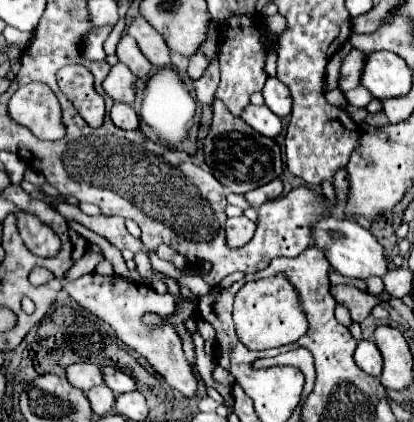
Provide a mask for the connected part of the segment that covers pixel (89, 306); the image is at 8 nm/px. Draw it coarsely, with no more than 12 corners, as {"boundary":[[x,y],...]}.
{"boundary":[[120,276],[64,288],[114,328],[174,390],[196,382],[170,324],[148,330],[144,312],[168,316],[174,298]]}

